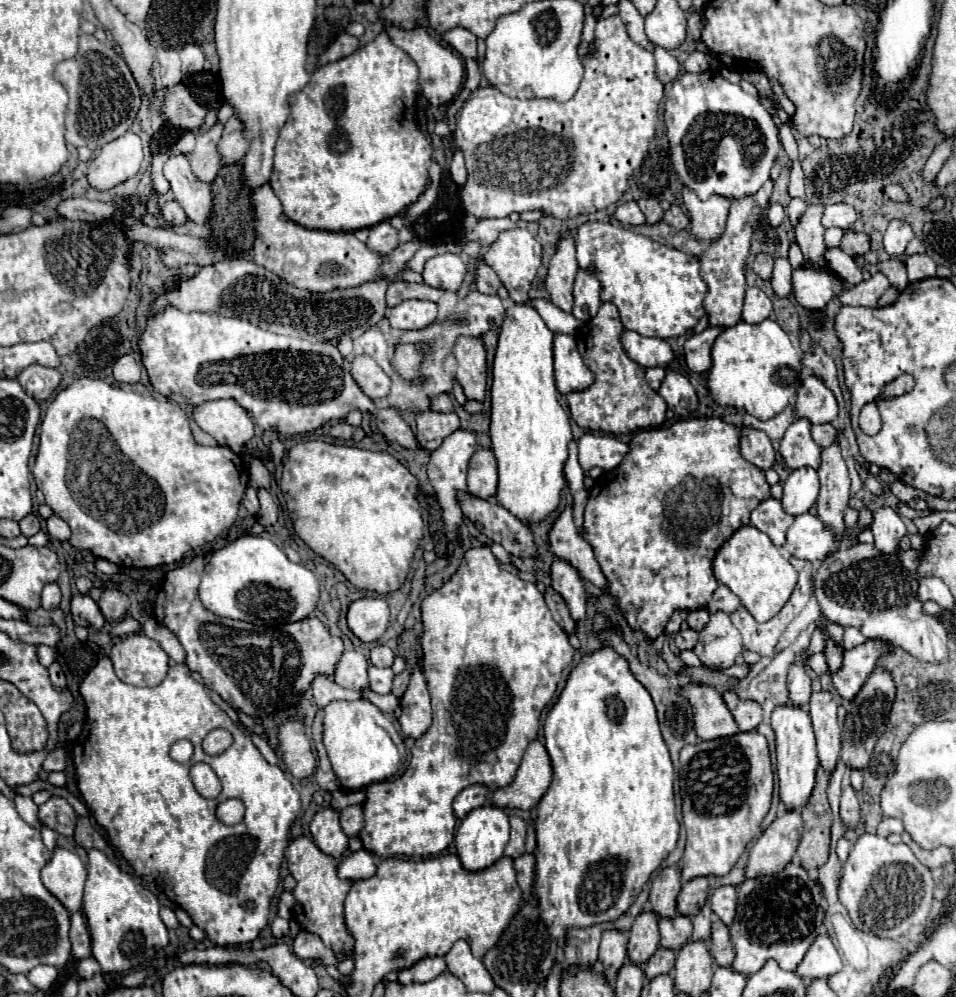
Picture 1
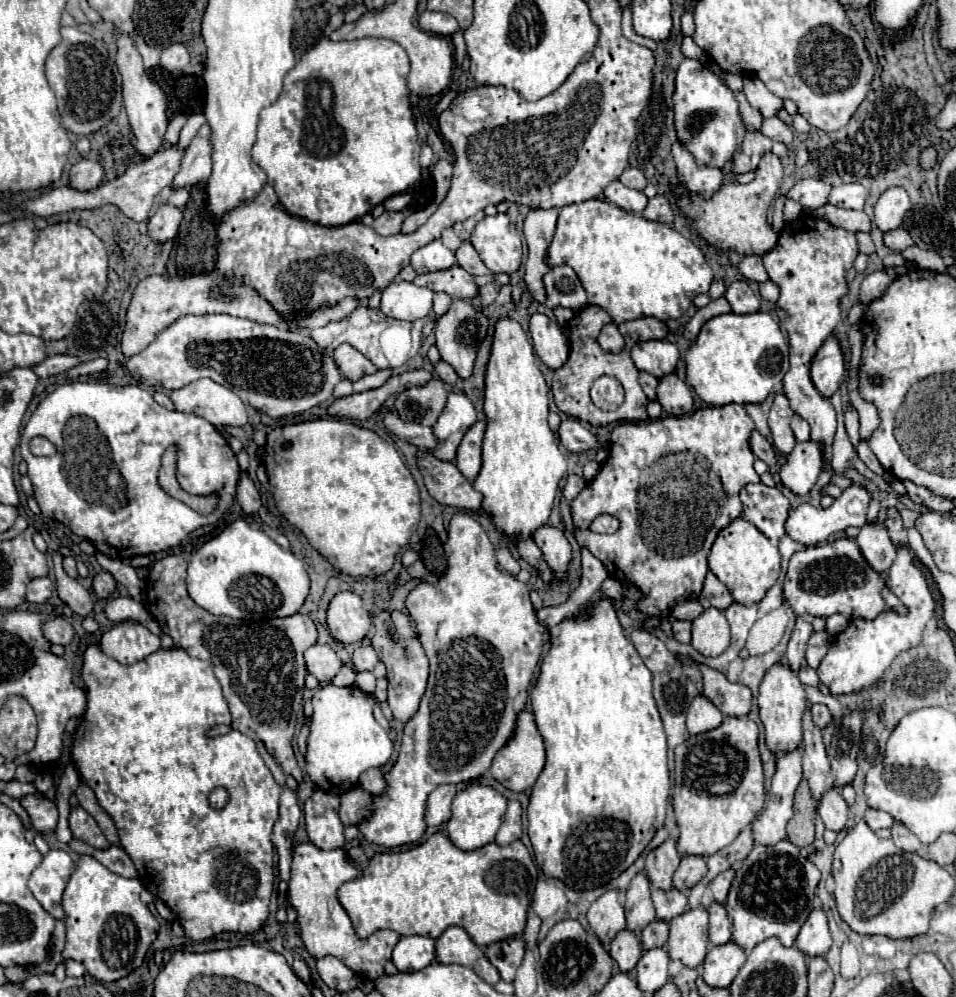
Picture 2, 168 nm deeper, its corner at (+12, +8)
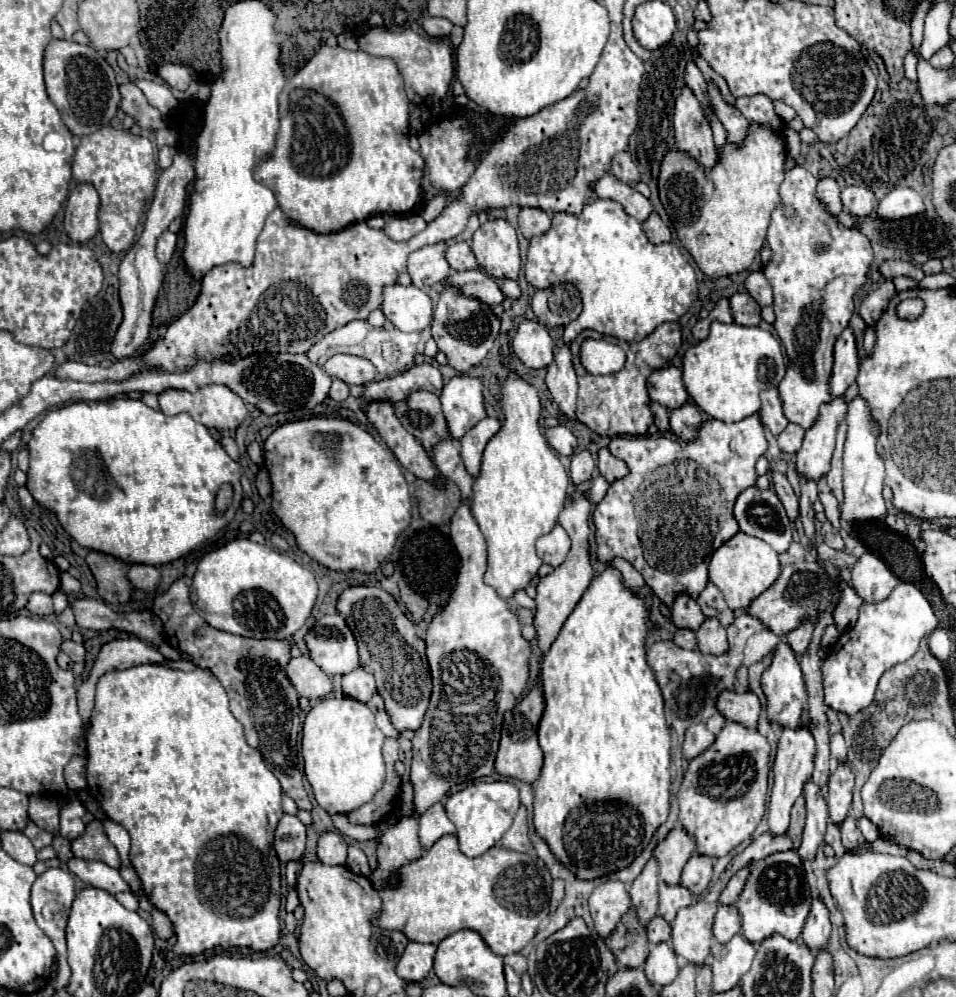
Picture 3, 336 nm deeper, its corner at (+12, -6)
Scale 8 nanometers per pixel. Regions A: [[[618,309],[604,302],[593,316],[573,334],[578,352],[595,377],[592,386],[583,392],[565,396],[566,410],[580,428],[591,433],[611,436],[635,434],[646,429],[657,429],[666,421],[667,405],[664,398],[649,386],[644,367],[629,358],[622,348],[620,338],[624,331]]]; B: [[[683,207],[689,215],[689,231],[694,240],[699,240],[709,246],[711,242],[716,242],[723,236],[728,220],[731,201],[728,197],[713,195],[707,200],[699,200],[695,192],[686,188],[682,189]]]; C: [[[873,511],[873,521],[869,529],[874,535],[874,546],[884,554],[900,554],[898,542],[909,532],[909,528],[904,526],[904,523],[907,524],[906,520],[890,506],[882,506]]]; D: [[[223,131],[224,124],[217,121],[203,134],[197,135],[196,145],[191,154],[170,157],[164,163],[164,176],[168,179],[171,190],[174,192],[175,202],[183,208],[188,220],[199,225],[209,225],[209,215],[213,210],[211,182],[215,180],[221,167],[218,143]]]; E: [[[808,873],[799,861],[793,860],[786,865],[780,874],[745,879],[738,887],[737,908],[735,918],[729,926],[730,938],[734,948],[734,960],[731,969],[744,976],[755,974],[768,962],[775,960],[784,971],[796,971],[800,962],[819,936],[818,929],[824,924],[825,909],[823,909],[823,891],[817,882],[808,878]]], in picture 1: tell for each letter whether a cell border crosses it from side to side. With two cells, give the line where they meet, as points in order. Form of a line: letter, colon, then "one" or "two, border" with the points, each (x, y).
A: one
B: one
C: one
D: two, border (188, 156), (188, 163), (192, 172), (198, 178), (210, 183)
E: one

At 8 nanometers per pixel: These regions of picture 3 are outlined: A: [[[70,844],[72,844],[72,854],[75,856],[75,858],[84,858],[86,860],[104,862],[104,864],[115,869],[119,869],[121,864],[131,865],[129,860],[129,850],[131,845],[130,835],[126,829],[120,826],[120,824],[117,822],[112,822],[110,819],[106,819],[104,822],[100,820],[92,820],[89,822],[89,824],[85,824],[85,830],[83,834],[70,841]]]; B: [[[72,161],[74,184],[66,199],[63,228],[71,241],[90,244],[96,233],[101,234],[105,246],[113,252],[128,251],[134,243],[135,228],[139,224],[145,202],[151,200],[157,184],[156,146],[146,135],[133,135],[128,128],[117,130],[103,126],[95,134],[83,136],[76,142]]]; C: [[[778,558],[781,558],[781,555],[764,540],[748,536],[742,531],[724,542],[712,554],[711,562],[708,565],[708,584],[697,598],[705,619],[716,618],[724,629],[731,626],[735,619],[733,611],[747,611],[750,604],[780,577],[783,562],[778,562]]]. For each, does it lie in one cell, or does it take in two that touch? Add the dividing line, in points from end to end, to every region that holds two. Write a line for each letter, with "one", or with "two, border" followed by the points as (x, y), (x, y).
A: two, border (103, 822), (102, 826), (107, 839), (114, 846), (122, 863)
B: two, border (74, 182), (88, 181), (95, 188), (99, 198), (97, 214), (99, 232)
C: two, border (708, 581), (717, 588), (732, 611)

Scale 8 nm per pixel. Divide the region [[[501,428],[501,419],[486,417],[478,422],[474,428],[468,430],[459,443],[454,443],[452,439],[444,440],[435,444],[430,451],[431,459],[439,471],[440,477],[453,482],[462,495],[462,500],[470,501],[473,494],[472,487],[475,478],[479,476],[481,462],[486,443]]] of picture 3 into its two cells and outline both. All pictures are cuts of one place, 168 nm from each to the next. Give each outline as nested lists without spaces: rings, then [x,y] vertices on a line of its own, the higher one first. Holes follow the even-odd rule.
[[[486,417],[459,441],[460,457],[468,474],[474,479],[479,476],[486,443],[500,428],[501,419]]]
[[[452,439],[444,440],[431,448],[430,455],[440,477],[453,482],[460,489],[462,500],[470,501],[475,479],[465,469],[460,457],[459,445],[454,443]]]

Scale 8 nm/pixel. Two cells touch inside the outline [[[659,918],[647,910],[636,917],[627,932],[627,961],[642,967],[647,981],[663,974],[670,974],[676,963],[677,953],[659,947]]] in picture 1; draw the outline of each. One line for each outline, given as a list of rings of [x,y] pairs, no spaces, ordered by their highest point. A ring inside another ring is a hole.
[[[647,910],[636,917],[627,932],[627,961],[642,967],[659,947],[659,918]]]
[[[658,947],[656,953],[642,966],[645,979],[649,981],[663,974],[670,974],[676,963],[676,955],[673,950]]]

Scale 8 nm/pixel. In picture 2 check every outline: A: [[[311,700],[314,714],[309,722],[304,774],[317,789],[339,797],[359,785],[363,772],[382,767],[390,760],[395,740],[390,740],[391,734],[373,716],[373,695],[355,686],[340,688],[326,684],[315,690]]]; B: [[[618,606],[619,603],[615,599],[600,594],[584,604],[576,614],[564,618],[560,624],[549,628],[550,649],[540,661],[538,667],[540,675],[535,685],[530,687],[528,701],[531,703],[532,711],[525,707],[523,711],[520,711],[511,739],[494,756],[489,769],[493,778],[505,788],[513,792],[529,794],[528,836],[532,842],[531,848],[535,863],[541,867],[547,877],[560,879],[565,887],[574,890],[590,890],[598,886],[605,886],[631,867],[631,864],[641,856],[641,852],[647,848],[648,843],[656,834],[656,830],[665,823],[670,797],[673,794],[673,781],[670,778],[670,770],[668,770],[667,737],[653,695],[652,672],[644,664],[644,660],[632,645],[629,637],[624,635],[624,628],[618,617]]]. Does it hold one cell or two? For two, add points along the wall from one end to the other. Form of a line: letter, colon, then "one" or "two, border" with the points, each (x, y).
A: one
B: two, border (532, 710), (535, 726), (544, 745), (545, 759), (544, 765), (528, 793)

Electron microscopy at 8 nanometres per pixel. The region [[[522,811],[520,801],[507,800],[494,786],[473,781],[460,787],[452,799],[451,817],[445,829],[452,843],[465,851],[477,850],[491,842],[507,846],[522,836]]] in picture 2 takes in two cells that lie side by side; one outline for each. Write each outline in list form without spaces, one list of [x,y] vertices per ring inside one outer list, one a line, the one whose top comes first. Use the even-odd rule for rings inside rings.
[[[473,781],[460,787],[459,792],[452,799],[450,821],[445,827],[448,837],[457,848],[465,851],[477,850],[477,848],[495,842],[496,833],[506,813],[507,802],[509,800],[494,786]]]
[[[516,799],[507,802],[506,813],[502,821],[502,825],[495,837],[495,844],[499,846],[507,846],[515,840],[519,840],[522,836],[522,805]]]

